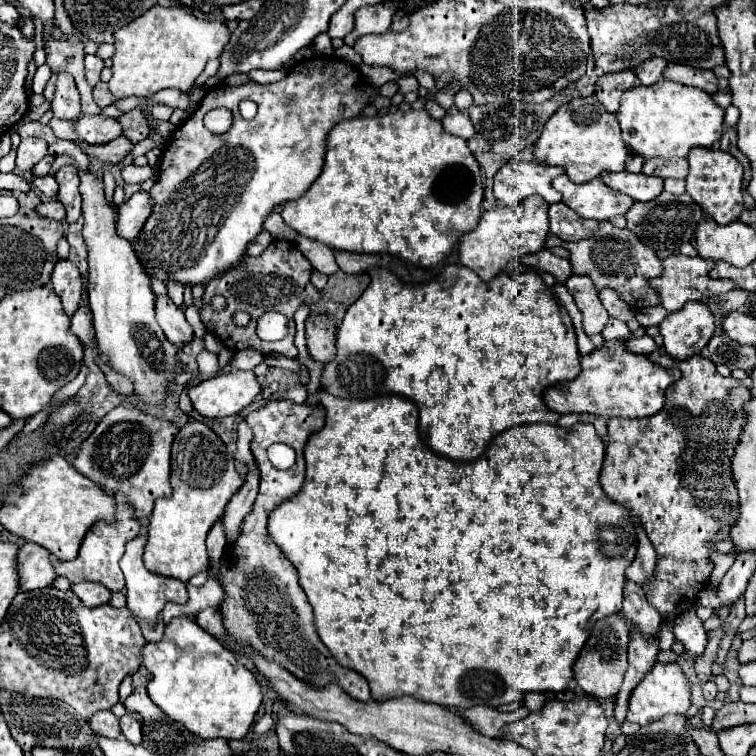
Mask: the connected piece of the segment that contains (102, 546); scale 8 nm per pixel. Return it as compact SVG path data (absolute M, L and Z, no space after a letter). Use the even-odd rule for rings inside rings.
M116 491L112 495L112 499L116 503L116 523L114 525L108 525L104 521L96 521L90 527L90 531L86 533L76 559L72 559L72 561L52 559L52 565L54 565L56 575L66 577L70 583L96 581L96 583L102 583L104 587L108 587L110 591L122 591L124 589L124 575L122 575L122 569L120 569L118 561L124 555L126 541L132 539L134 535L138 535L140 521L134 517L134 505L130 503L130 499L126 499L126 495L122 495L120 491Z

